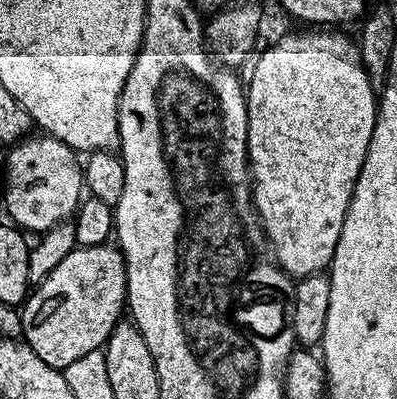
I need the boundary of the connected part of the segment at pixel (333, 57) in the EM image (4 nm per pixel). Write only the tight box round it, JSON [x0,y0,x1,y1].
[245,30,377,278]

